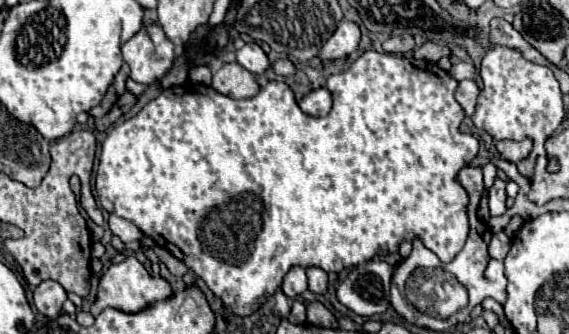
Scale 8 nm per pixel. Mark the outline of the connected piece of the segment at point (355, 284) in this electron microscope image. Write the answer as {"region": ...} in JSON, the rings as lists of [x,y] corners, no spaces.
{"region":[[[368,261],[338,285],[338,301],[360,317],[380,315],[390,307],[390,285],[394,269],[386,261]]]}

